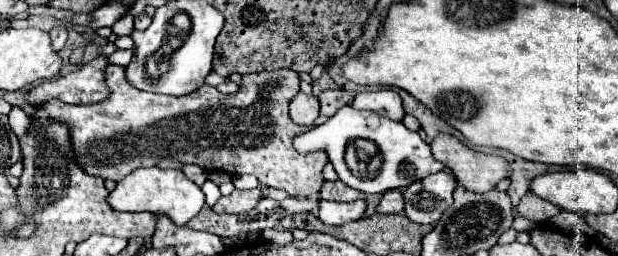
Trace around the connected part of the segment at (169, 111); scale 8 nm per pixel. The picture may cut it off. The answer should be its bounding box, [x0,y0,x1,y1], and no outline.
[34,65,328,197]

